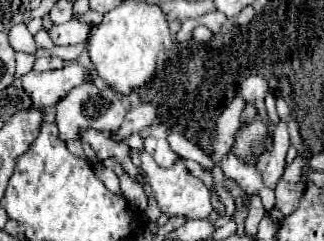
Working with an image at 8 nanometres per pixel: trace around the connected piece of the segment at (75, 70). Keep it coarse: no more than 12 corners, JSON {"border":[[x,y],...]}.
{"border":[[77,63],[57,71],[29,71],[21,85],[33,105],[53,107],[89,81]]}

